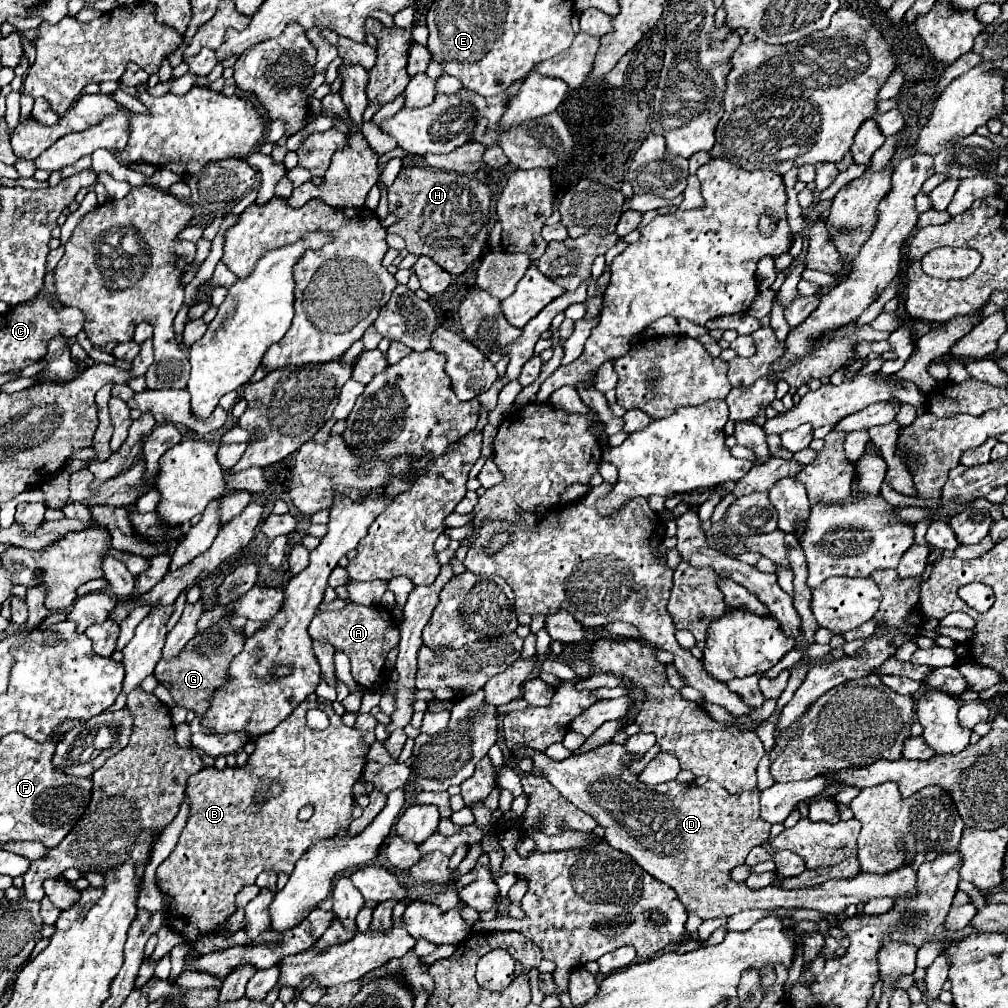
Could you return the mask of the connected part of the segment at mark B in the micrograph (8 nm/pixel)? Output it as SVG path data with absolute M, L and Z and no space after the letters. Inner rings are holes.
M302 702L302 704L296 708L296 712L292 712L292 716L286 718L282 724L278 724L270 734L258 736L258 740L256 740L256 750L254 750L254 754L248 758L248 762L246 762L244 766L226 766L224 770L216 770L214 766L206 766L206 768L202 768L202 772L198 772L198 774L194 774L194 776L188 778L188 784L186 784L186 796L190 798L190 818L188 818L188 824L186 824L186 828L184 828L184 832L182 832L182 836L180 836L180 840L178 840L174 852L172 852L172 854L158 866L158 870L156 870L156 880L158 880L160 890L172 898L172 902L170 902L170 906L168 906L168 910L166 910L166 926L168 926L170 930L178 932L180 936L184 936L188 942L194 942L194 940L198 940L200 936L206 936L206 934L220 934L220 932L224 932L224 930L226 930L226 922L228 922L228 918L230 918L232 914L226 914L226 916L224 916L224 914L214 914L214 912L232 910L232 908L234 908L234 912L236 912L236 894L238 894L244 886L254 884L260 872L264 872L264 870L274 870L274 872L292 874L296 862L302 858L302 854L306 852L306 848L308 848L310 844L316 844L316 842L320 842L320 840L324 840L324 838L334 836L336 832L348 828L350 822L354 820L354 818L352 818L352 808L354 808L354 792L352 792L352 786L354 786L354 784L362 778L362 774L364 774L366 754L368 754L370 746L362 740L360 732L358 732L356 728L346 726L346 724L342 722L342 716L338 716L330 706L326 706L326 714L330 716L330 726L328 726L326 730L312 730L312 728L308 728L308 726L306 726L306 712L312 710L312 708L322 708L322 706L320 706L318 702ZM276 782L282 784L282 792L280 792L278 796L266 796L266 790L268 790L272 784L276 784ZM306 804L312 804L312 806L314 806L314 816L312 816L310 820L306 820L306 822L300 822L300 820L298 820L298 810L300 810L302 806L306 806Z

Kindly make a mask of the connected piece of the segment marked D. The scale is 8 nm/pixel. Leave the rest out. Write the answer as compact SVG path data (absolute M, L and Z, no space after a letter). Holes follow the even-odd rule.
M614 742L596 748L588 754L570 756L562 762L554 762L544 752L518 752L514 756L514 762L530 756L534 760L534 766L544 772L544 776L560 790L562 796L566 796L572 804L576 804L580 810L588 812L598 825L606 830L606 842L612 848L618 848L634 858L636 864L640 864L650 876L656 880L668 884L682 904L686 906L688 914L696 914L702 920L710 918L730 918L740 910L778 910L778 908L814 908L824 914L842 914L850 904L866 904L872 898L904 898L916 894L916 870L910 866L898 868L890 874L866 874L860 872L854 876L854 880L828 880L822 886L812 888L800 888L800 890L784 890L784 888L764 888L764 890L750 890L744 882L734 882L730 872L734 867L745 863L746 856L754 846L760 846L770 838L770 824L760 818L760 790L750 790L742 794L730 794L726 792L718 782L706 782L704 786L696 784L678 784L676 780L662 784L662 786L646 786L638 780L634 772L630 772L630 764L638 760L638 756L630 754L624 746L618 746ZM620 810L626 810L626 818L614 818Z

